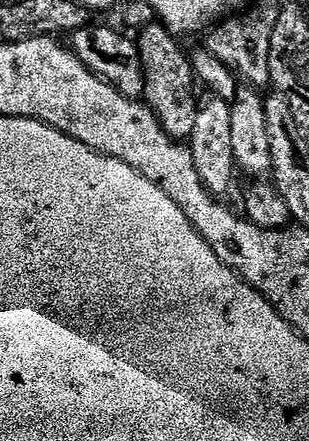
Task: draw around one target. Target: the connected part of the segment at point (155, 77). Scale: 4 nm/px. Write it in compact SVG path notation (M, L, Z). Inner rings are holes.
M158 21L144 26L137 35L139 60L143 66L142 98L172 141L187 141L193 133L193 121L197 121L197 99L191 96L197 88L197 80L188 52L183 52L179 43L180 40Z

